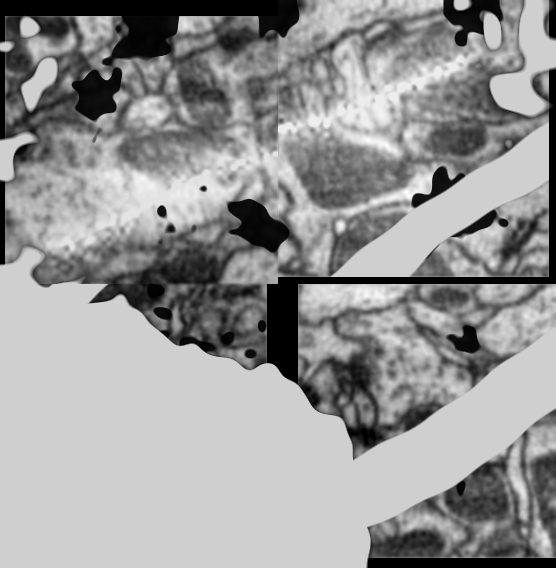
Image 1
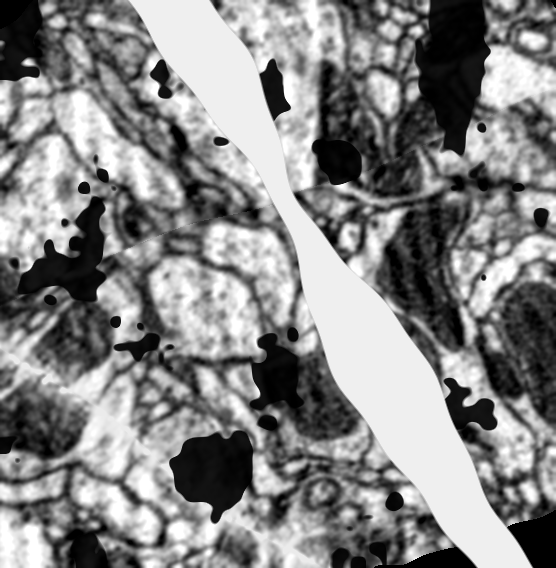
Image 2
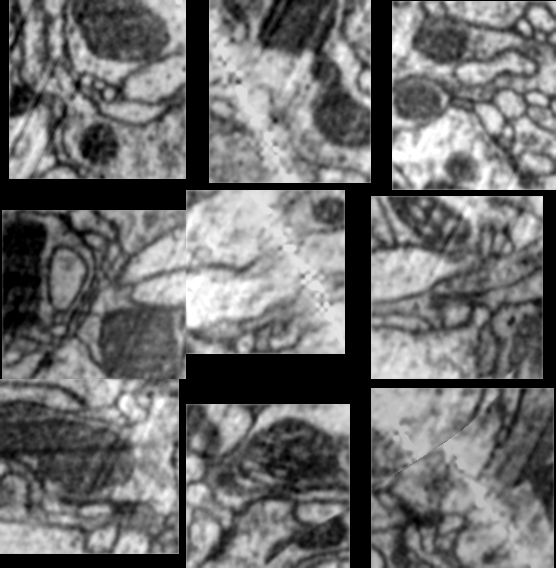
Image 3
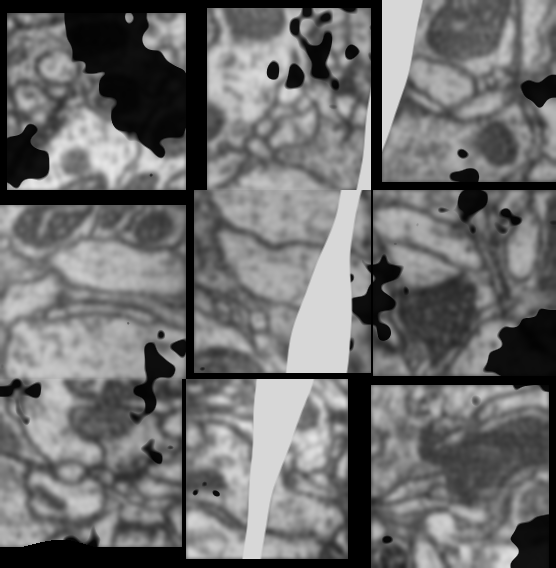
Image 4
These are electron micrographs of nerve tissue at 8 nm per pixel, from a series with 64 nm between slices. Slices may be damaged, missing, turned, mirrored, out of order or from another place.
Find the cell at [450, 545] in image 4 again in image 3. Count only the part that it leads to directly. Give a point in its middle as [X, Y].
[101, 542]

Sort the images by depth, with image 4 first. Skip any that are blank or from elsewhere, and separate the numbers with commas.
4, 3, 2, 1

